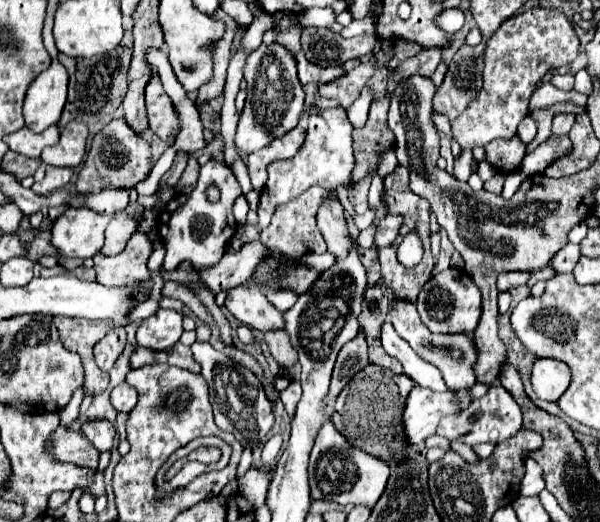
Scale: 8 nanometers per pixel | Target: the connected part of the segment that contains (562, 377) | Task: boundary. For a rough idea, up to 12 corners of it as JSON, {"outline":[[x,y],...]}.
{"outline":[[537,358],[531,384],[541,400],[559,400],[571,384],[569,366]]}

